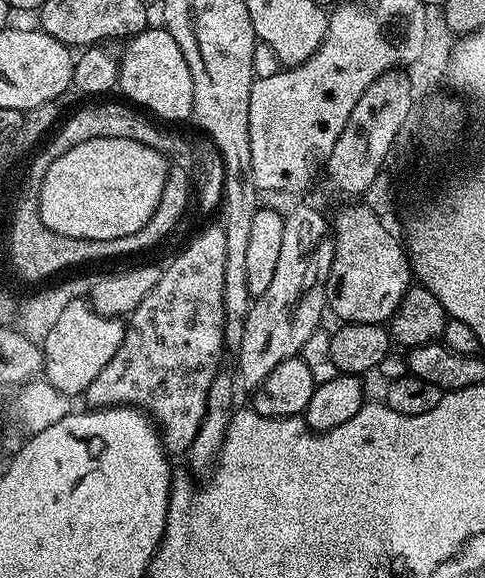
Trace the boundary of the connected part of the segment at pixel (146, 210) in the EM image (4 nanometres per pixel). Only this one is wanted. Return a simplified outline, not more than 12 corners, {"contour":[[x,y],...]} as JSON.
{"contour":[[92,138],[36,190],[68,238],[139,232],[171,166],[147,144]]}

